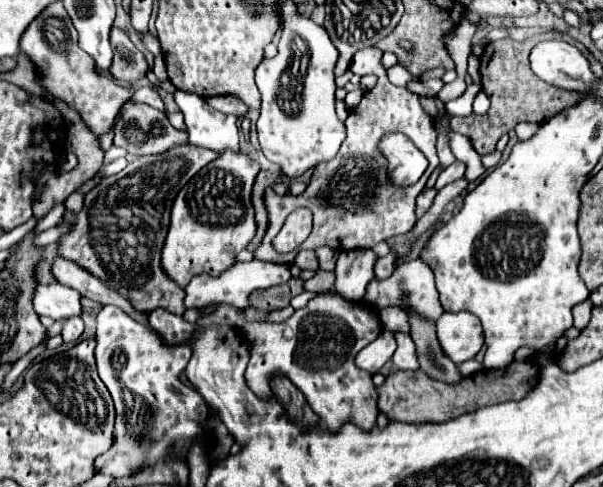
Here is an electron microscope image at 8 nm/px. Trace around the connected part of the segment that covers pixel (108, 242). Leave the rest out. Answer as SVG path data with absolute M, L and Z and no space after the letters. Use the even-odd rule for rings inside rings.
M183 144L163 154L135 158L119 174L103 178L101 184L85 196L85 206L79 214L65 214L75 226L73 232L61 240L61 256L75 260L75 264L131 300L137 310L151 312L165 308L181 316L185 312L185 292L163 272L161 250L177 192L215 158L215 152L207 148Z

